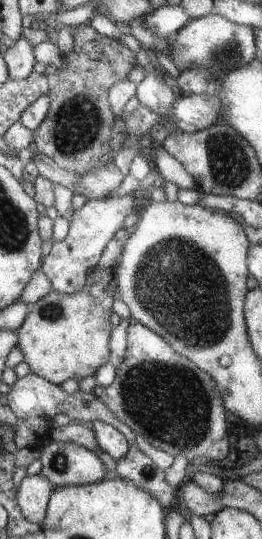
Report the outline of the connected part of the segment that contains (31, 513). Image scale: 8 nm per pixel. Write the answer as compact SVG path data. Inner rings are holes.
M41 474L27 475L17 489L16 501L21 513L33 523L42 523L47 517L48 502L55 487Z

